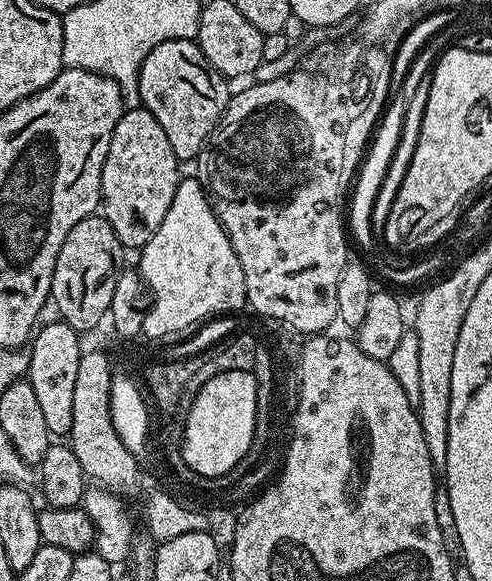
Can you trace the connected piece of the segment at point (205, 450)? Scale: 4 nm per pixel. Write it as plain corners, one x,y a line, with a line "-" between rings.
252,371
219,373
199,389
185,418
181,451
186,464
207,478
226,475
249,451
256,429
256,377

